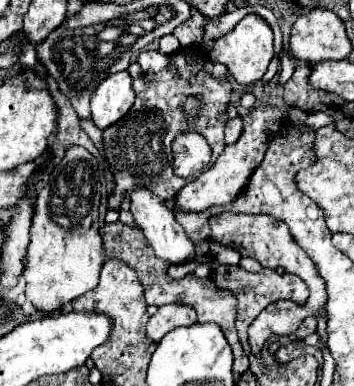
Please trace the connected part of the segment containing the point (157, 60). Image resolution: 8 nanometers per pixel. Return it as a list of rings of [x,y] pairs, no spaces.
[[[144,50],[144,52],[140,52],[136,62],[142,66],[142,72],[146,72],[146,74],[148,72],[158,72],[160,68],[174,69],[170,65],[168,56],[164,56],[160,50]]]

